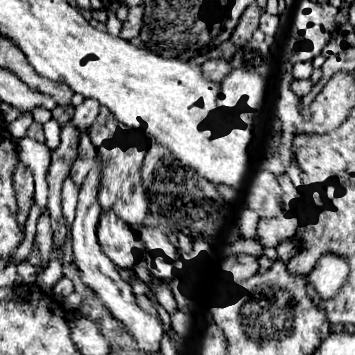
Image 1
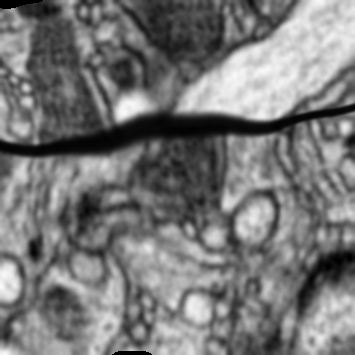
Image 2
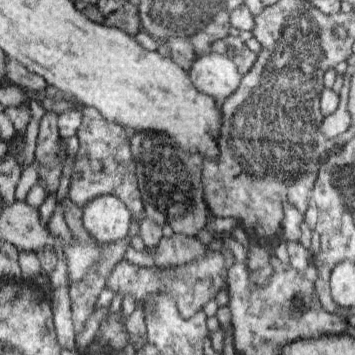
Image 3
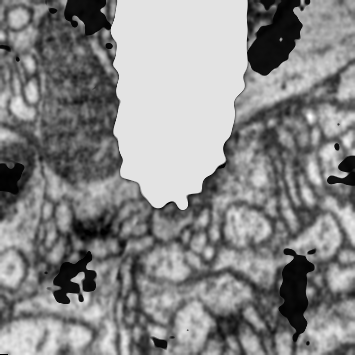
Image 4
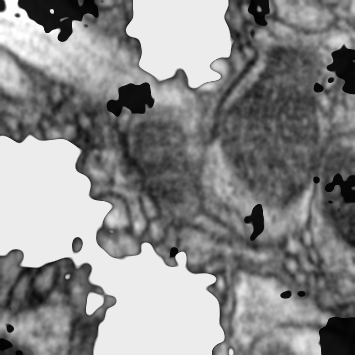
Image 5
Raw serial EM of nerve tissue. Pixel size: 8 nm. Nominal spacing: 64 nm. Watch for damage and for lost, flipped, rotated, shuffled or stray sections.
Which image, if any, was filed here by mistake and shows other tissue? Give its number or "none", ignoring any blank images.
none

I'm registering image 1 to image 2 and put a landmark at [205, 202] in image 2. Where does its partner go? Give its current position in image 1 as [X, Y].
[159, 216]

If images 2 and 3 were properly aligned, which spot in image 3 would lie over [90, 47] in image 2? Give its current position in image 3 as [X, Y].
[262, 33]

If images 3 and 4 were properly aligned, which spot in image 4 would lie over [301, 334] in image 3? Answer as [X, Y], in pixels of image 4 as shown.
[57, 322]

